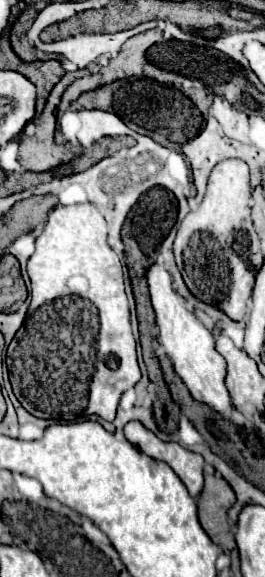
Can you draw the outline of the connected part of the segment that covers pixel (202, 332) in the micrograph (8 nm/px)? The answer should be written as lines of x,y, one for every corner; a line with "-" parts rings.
152,264
146,270
146,284
150,290
152,306
156,310
156,326
158,326
158,342
166,350
172,360
176,374
182,378
186,388
190,390
192,398
212,406
224,418
230,416
230,396
224,386
226,376
226,362
214,348
212,332
196,318
194,312
186,308
186,302
178,298
176,290
172,288
172,276
162,264

